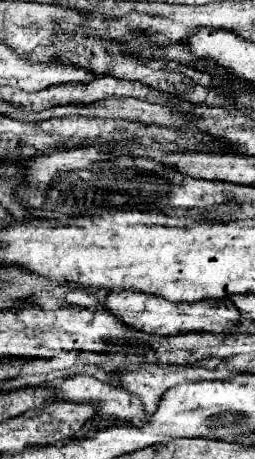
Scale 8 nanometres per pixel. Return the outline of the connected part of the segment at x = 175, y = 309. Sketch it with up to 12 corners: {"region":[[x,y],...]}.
{"region":[[111,290],[105,310],[123,324],[169,336],[239,330],[231,300],[169,302]]}

